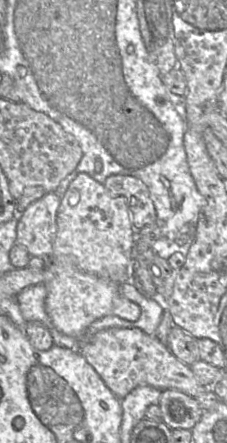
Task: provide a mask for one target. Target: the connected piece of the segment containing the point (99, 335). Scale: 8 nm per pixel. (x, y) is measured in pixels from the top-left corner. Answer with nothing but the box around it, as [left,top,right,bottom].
[80,328,209,400]

